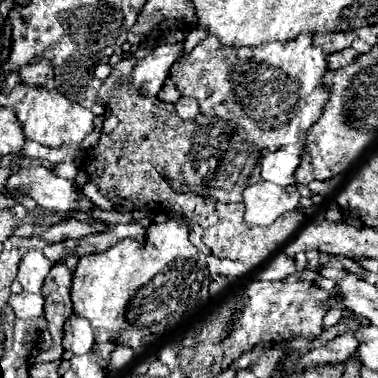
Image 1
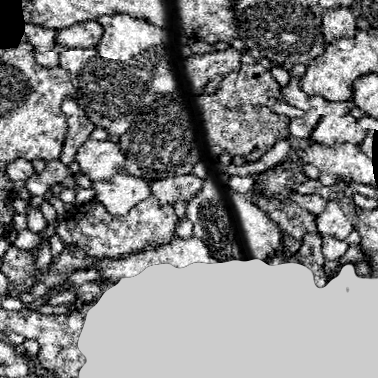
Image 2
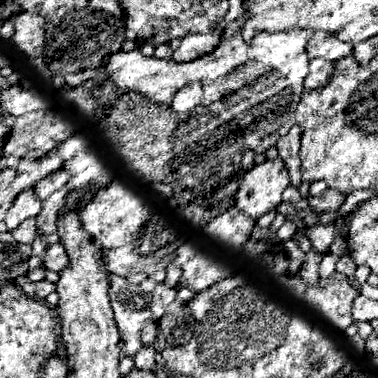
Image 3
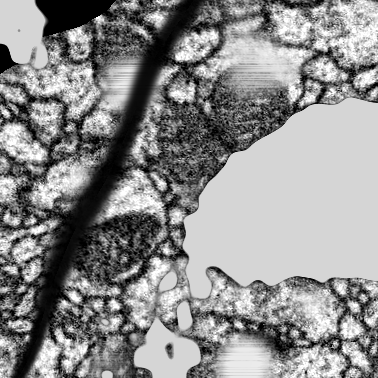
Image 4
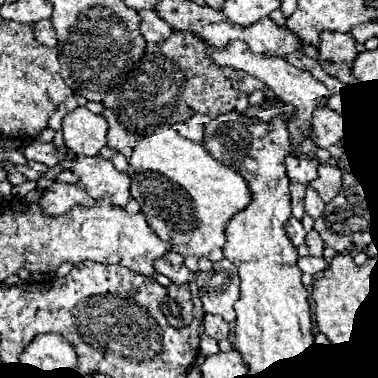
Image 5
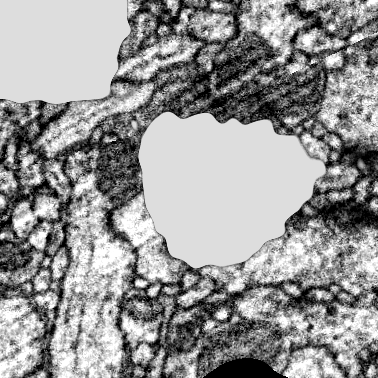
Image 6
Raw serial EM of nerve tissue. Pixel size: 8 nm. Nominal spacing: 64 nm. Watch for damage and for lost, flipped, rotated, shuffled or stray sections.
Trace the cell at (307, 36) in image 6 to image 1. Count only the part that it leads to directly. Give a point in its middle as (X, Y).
(332, 44)

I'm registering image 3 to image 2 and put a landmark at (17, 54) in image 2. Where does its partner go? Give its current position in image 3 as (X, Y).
(352, 73)

